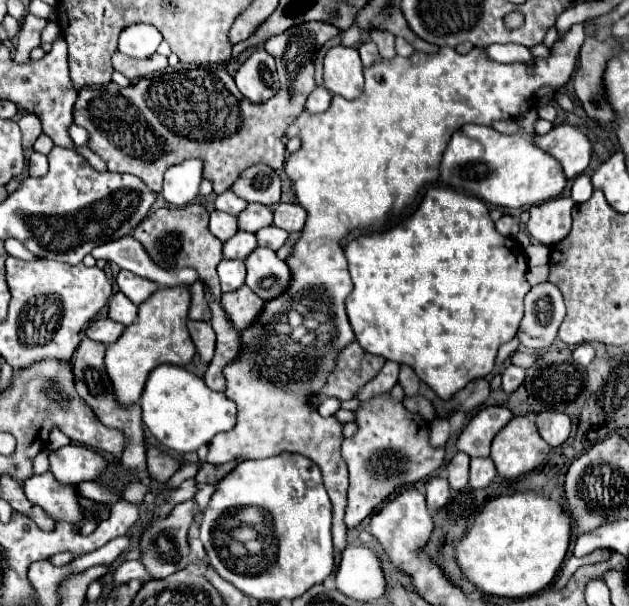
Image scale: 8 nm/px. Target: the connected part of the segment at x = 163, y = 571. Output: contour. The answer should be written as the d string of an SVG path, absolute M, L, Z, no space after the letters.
M189 499L185 503L179 503L171 515L163 521L153 523L141 537L139 537L139 547L143 549L143 565L147 567L147 571L155 577L155 579L165 579L171 573L183 569L187 565L187 555L189 555L189 527L193 523L193 513L195 513L195 499Z

